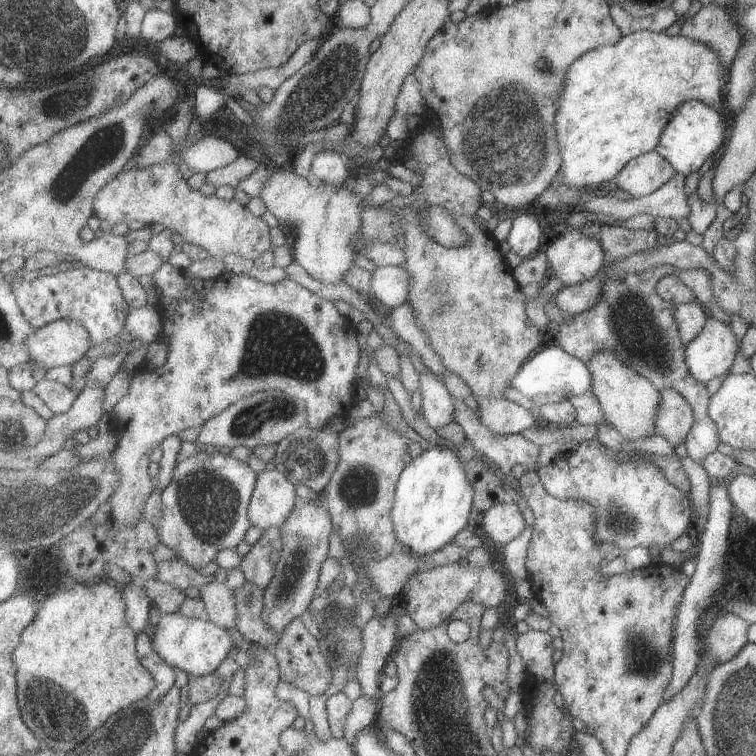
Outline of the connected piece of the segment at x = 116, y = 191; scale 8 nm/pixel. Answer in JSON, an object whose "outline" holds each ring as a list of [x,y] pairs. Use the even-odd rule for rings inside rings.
{"outline":[[[159,162],[149,168],[136,168],[121,172],[100,194],[95,202],[98,219],[115,225],[130,225],[136,221],[146,227],[161,224],[192,243],[205,248],[211,256],[223,258],[227,254],[239,254],[257,261],[273,247],[269,224],[249,211],[235,198],[223,200],[219,196],[205,196],[193,189],[181,176],[181,170],[173,162]]]}

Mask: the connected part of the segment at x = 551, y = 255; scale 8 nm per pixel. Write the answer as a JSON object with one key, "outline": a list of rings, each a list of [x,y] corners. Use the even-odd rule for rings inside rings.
{"outline":[[[569,228],[544,251],[549,269],[563,287],[581,284],[600,270],[604,252],[600,243],[586,237],[579,229]]]}

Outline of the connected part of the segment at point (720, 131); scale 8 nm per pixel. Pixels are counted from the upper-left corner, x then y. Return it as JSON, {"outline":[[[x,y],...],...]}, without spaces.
{"outline":[[[696,100],[684,102],[671,115],[654,151],[669,162],[676,173],[687,176],[690,172],[699,170],[709,156],[720,153],[727,142],[729,124],[713,107]]]}

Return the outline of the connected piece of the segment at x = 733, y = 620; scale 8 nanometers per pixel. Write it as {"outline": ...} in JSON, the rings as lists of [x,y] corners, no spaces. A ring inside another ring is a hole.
{"outline":[[[717,611],[709,632],[704,635],[705,650],[719,663],[731,660],[747,643],[748,625],[743,619],[727,611]]]}

